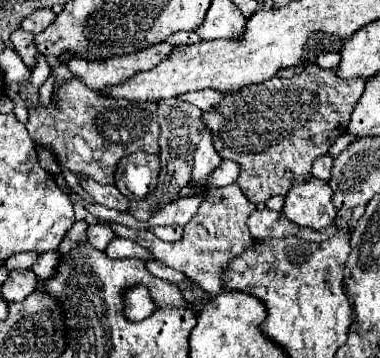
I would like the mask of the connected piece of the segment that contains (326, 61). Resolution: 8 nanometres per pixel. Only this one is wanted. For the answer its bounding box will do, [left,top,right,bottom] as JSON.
[318,52,340,68]

